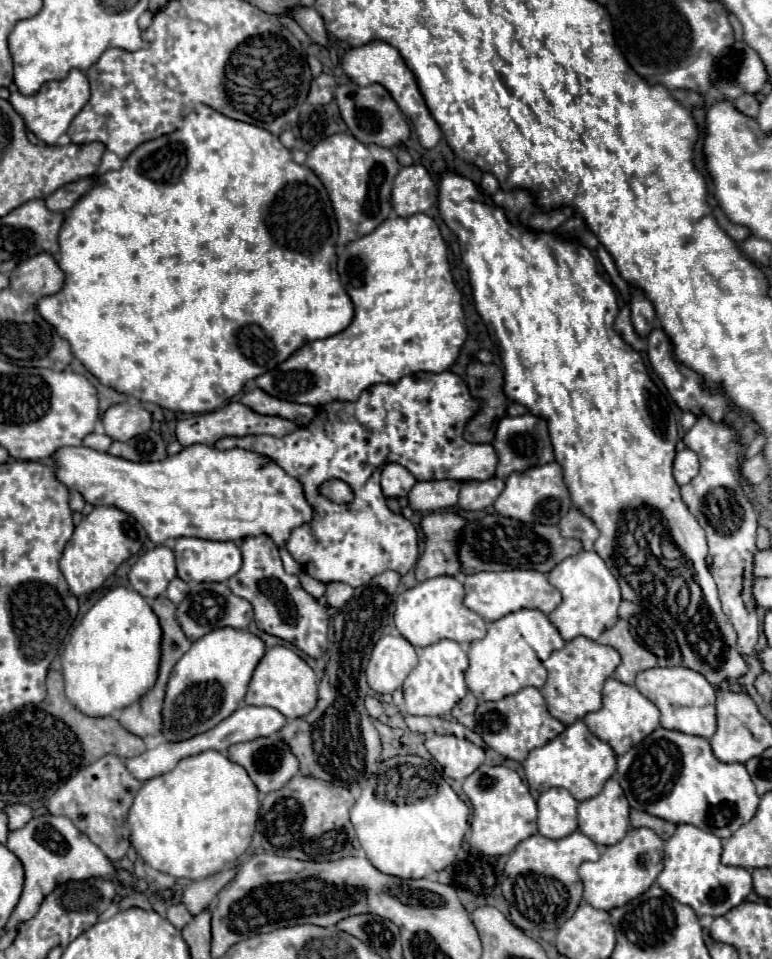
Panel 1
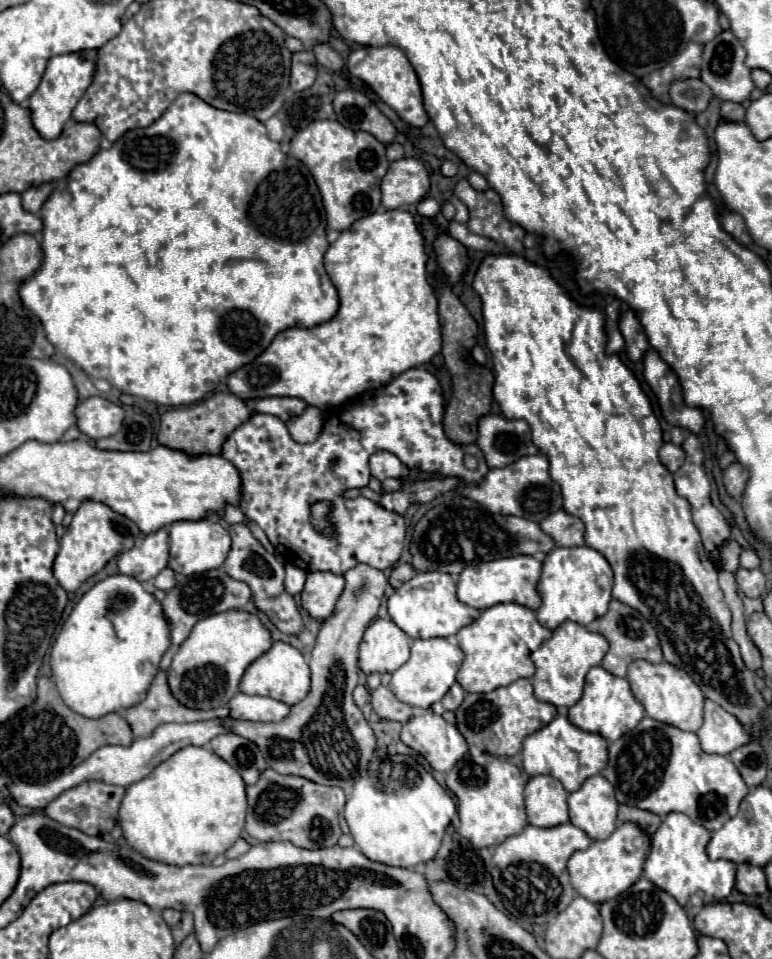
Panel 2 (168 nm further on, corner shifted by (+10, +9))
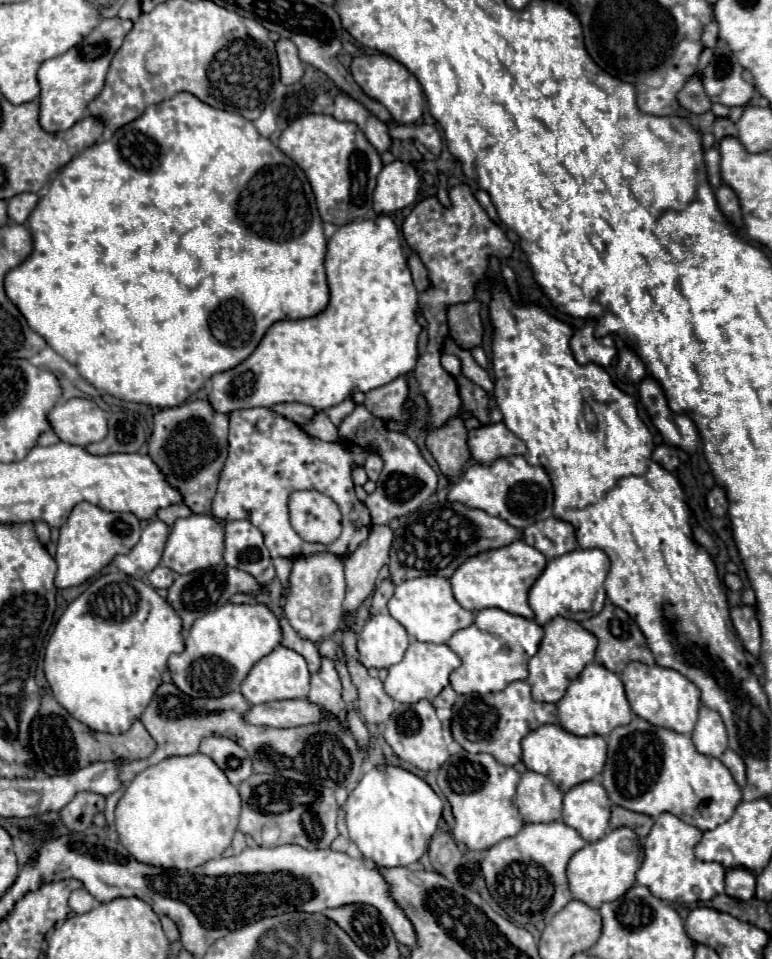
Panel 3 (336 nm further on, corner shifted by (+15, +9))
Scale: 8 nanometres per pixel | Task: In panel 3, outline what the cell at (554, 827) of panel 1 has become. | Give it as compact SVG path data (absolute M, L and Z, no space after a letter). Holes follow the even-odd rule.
M536 771L522 775L514 803L524 823L550 823L560 819L560 789Z

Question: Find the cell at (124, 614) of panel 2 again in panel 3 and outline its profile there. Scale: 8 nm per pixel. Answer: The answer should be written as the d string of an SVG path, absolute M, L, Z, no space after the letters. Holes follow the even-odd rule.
M122 571L108 573L92 581L90 587L74 599L58 619L44 655L46 681L56 701L60 701L60 705L64 705L64 709L68 709L68 713L80 723L88 725L92 731L120 735L126 733L136 719L140 719L156 695L168 657L184 651L182 639L182 619L154 587Z

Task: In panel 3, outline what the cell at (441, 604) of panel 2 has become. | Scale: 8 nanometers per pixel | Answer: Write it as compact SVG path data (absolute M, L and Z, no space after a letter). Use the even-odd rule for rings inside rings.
M426 575L426 577L400 583L392 599L388 601L388 611L408 631L412 639L426 641L426 643L448 643L448 639L456 631L472 625L474 621L474 613L462 609L456 603L448 579L436 575Z

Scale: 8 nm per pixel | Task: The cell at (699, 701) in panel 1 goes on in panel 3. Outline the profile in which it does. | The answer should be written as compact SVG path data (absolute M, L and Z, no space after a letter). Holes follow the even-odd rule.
M628 663L620 679L626 687L630 707L638 717L646 719L656 727L672 729L676 733L690 733L694 729L700 709L700 691L684 675L674 669L664 669L660 665L648 667L644 663Z

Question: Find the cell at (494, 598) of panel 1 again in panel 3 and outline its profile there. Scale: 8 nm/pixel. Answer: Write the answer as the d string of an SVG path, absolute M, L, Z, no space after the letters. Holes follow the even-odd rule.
M518 539L506 547L484 551L468 557L450 577L450 585L456 601L468 611L480 611L488 607L502 609L524 619L534 619L534 611L528 605L528 591L546 567L546 557L532 545Z

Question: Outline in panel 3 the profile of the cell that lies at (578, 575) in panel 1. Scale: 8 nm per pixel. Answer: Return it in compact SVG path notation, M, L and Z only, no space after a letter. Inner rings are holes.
M576 549L564 557L550 559L544 573L536 579L536 585L530 589L530 607L536 615L538 625L546 625L552 617L568 617L572 621L584 621L594 617L604 607L606 591L604 579L608 575L610 561L600 549Z

